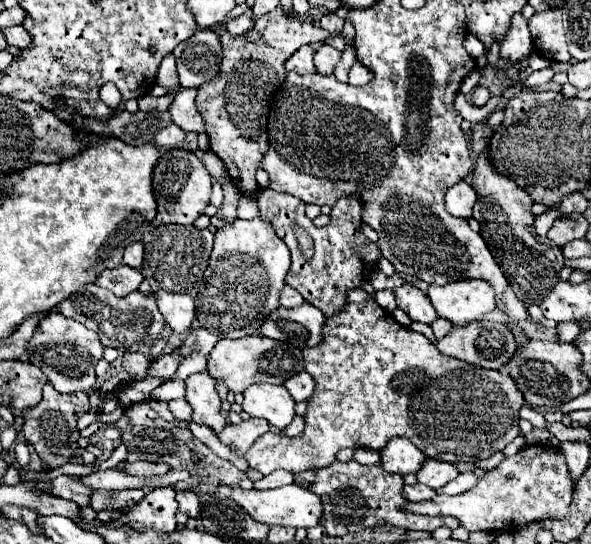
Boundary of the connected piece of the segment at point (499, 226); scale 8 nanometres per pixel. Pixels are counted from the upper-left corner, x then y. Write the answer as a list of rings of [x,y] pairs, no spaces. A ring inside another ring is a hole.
[[[489,147],[479,153],[469,179],[471,185],[477,189],[477,203],[473,205],[473,217],[481,225],[479,233],[489,245],[495,261],[499,263],[517,299],[523,301],[527,307],[539,305],[539,301],[543,301],[541,295],[547,295],[559,281],[559,271],[563,267],[561,249],[547,237],[543,241],[537,239],[533,227],[535,217],[531,213],[533,203],[531,197],[519,185],[515,185],[515,181],[497,173],[489,157]]]

